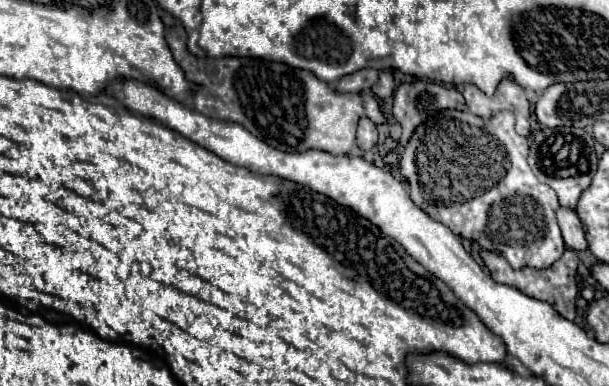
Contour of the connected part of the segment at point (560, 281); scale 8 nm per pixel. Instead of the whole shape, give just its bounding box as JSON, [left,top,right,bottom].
[480,250,580,320]

